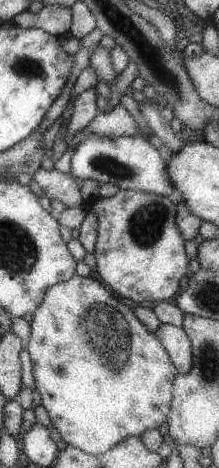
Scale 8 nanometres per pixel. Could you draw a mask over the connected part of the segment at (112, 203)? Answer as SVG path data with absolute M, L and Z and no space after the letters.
M119 189L113 197L104 199L98 196L95 198L95 203L91 205L91 210L97 215L98 229L96 234L96 243L94 244L93 257L95 258L95 271L97 275L101 277L101 282L107 285L113 293L117 293L119 298L127 300L134 305L154 305L165 301L165 299L171 299L171 295L175 295L177 287L179 287L179 281L187 269L187 255L183 251L183 235L180 233L179 227L176 225L176 206L169 201L166 197L152 195L149 193L141 193L138 191L121 190Z

